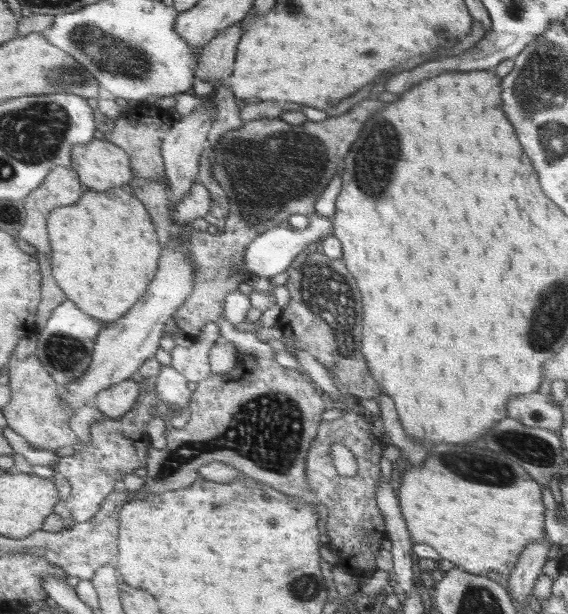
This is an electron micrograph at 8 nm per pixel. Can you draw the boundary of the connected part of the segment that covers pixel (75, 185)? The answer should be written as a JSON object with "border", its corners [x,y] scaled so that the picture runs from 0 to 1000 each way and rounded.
{"border":[[[97,272],[95,279],[90,279],[81,288],[79,295],[69,306],[62,306],[51,319],[39,329],[44,334],[46,358],[33,376],[33,386],[44,389],[48,396],[62,399],[63,409],[90,419],[90,402],[86,402],[86,388],[81,368],[81,353],[86,345],[97,337],[107,337],[116,334],[136,332],[144,324],[146,308],[143,308],[143,296],[139,295],[137,282],[127,274]]]}

